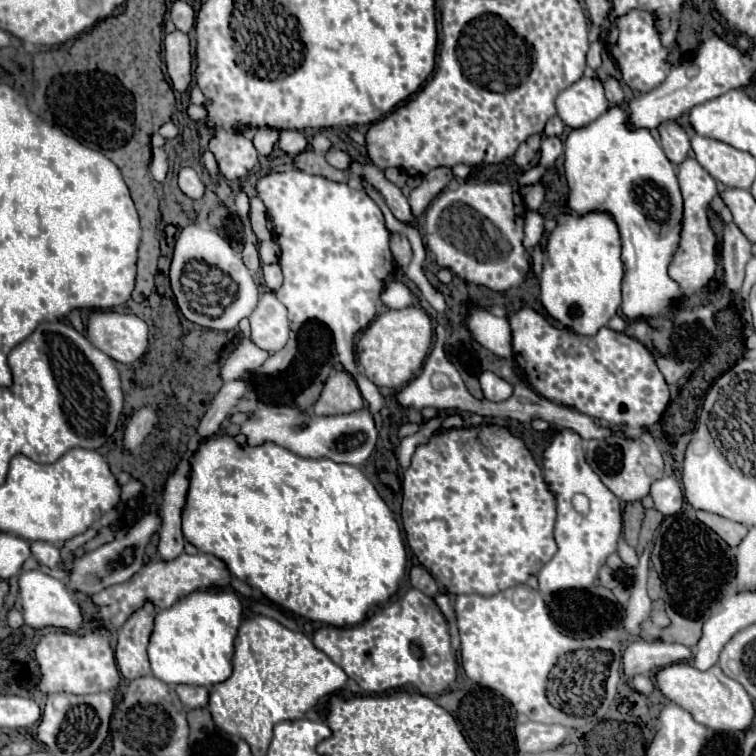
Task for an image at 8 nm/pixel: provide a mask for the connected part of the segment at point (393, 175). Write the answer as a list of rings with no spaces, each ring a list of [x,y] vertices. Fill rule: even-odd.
[[[388,168],[384,170],[386,178],[396,184],[398,187],[402,188],[406,184],[407,174],[398,168]]]

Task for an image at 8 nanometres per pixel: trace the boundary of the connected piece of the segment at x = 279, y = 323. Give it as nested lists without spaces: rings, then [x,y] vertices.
[[[272,291],[260,297],[256,309],[250,313],[250,325],[252,325],[252,341],[260,349],[270,353],[284,349],[290,335],[288,311]]]

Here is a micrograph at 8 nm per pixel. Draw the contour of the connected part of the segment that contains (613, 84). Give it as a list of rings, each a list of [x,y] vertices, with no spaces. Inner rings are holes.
[[[610,77],[608,81],[604,81],[604,89],[606,89],[606,99],[610,105],[620,105],[624,101],[624,91],[616,79]]]

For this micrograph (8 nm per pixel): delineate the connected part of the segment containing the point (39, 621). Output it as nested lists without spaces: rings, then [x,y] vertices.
[[[38,569],[32,571],[20,571],[18,575],[18,597],[20,597],[20,605],[22,605],[22,615],[24,621],[34,627],[34,629],[42,629],[42,627],[64,627],[68,631],[76,631],[82,623],[82,613],[80,607],[74,599],[72,593],[68,593],[66,585]]]

